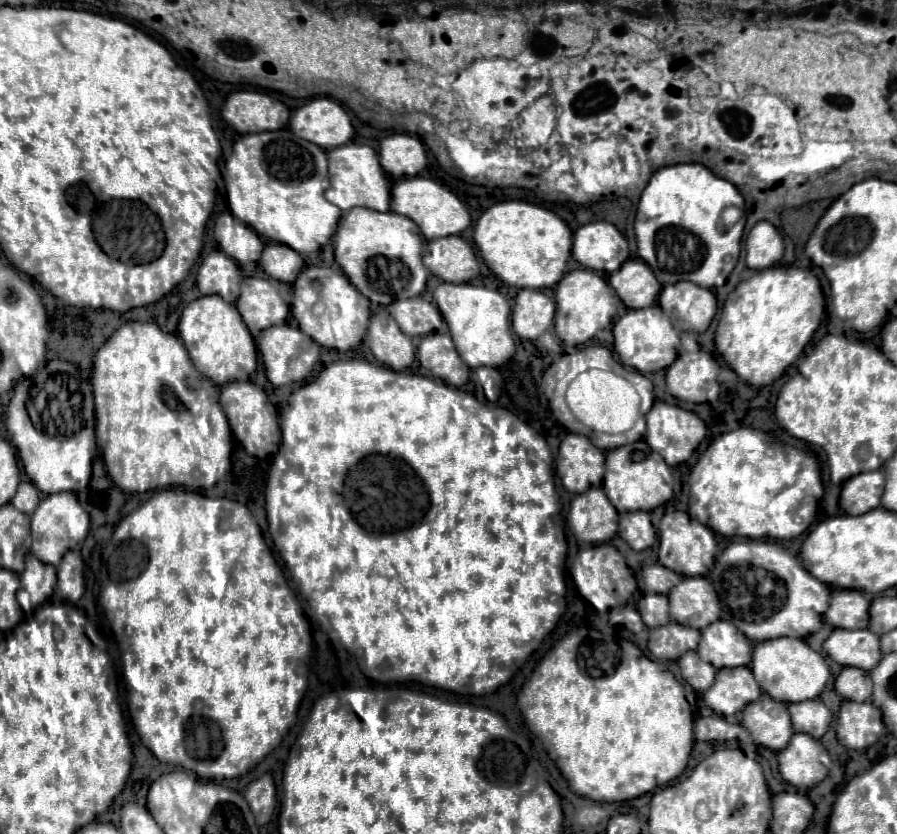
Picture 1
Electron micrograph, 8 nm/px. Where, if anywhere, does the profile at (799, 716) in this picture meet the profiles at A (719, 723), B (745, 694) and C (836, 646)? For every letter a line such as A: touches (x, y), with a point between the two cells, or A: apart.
A: apart
B: apart
C: apart

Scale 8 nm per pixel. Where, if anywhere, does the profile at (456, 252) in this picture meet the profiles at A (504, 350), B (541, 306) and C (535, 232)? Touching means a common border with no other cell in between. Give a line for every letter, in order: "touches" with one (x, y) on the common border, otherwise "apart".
A: touches (457, 283)
B: apart
C: touches (476, 251)

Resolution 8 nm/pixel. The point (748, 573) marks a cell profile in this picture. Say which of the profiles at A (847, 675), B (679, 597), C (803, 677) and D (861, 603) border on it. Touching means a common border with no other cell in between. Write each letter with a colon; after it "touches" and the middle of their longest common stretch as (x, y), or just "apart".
A: apart
B: touches (715, 591)
C: touches (767, 639)
D: touches (828, 607)

